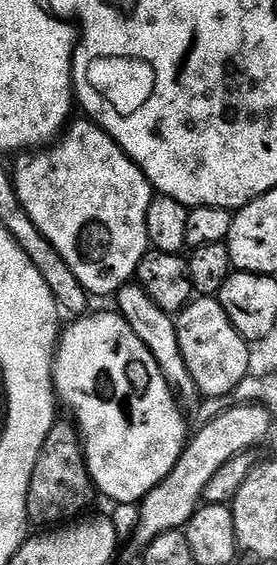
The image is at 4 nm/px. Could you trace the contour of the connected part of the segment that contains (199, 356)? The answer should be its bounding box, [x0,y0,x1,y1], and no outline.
[175,295,250,397]

